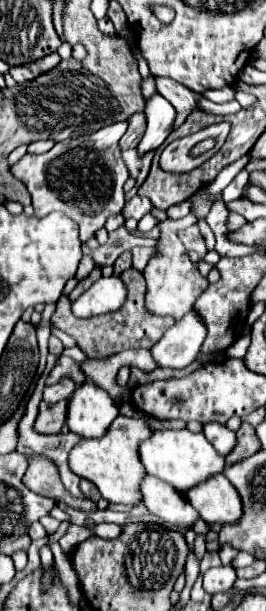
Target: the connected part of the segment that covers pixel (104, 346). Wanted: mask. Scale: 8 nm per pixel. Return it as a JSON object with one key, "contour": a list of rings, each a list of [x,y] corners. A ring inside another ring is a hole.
{"contour":[[[127,268],[121,274],[123,284],[127,286],[127,300],[125,304],[109,314],[101,314],[95,318],[77,318],[71,312],[71,304],[67,296],[61,296],[57,302],[57,310],[51,316],[51,326],[63,330],[71,338],[75,338],[77,346],[87,354],[87,358],[109,358],[121,350],[131,350],[131,348],[151,348],[173,324],[173,318],[161,318],[145,308],[145,278],[139,270]]]}

